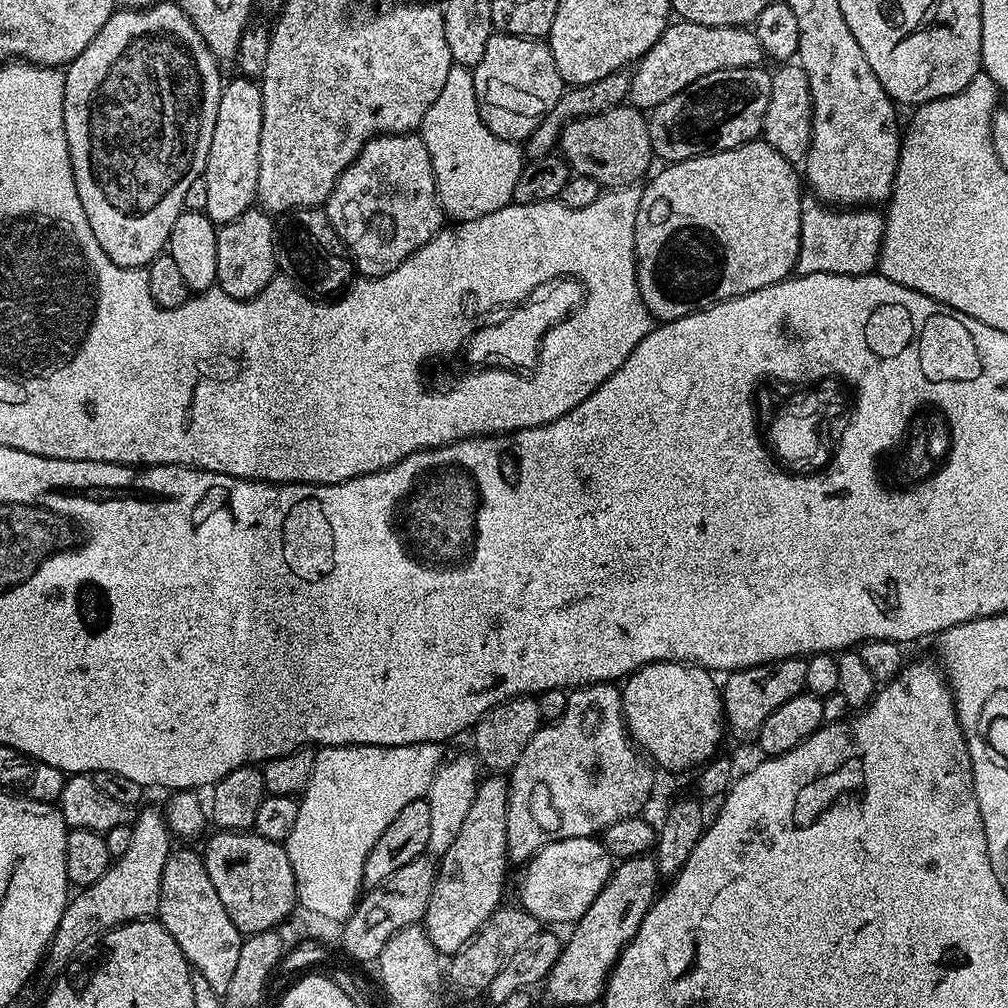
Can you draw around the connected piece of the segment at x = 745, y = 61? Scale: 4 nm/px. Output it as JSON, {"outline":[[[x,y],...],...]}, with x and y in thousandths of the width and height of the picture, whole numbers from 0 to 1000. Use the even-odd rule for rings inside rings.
{"outline":[[[672,19],[664,23],[653,42],[630,64],[623,99],[628,107],[646,109],[692,81],[692,77],[708,73],[708,69],[749,67],[758,59],[756,46],[745,27],[692,26],[684,20]]]}

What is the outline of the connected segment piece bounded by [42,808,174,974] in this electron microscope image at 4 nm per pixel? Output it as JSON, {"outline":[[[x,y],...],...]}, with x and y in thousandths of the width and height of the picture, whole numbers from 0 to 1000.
{"outline":[[[147,802],[144,804],[144,806],[138,806],[136,805],[134,807],[133,813],[130,814],[130,821],[132,825],[132,831],[129,834],[129,839],[126,840],[125,845],[120,847],[119,849],[114,850],[111,854],[111,858],[108,859],[108,861],[105,863],[105,867],[101,867],[101,871],[97,871],[97,875],[93,875],[89,879],[85,879],[84,881],[78,882],[68,892],[67,898],[65,899],[65,903],[62,907],[62,915],[58,915],[58,923],[54,927],[54,931],[52,932],[51,937],[48,938],[48,943],[46,945],[46,951],[43,953],[42,960],[43,963],[48,964],[56,964],[52,966],[60,966],[63,964],[60,964],[63,962],[63,959],[66,958],[67,955],[70,954],[71,951],[75,948],[75,943],[78,942],[79,939],[82,938],[82,937],[87,937],[90,935],[91,932],[102,930],[103,926],[111,924],[111,922],[115,921],[119,917],[128,917],[131,913],[146,913],[148,911],[154,910],[156,906],[159,904],[159,884],[161,883],[161,863],[165,859],[165,851],[169,846],[173,844],[173,836],[171,837],[171,834],[173,834],[173,829],[171,825],[168,824],[168,821],[166,819],[166,815],[163,813],[163,807],[159,804],[154,804],[151,802]]]}

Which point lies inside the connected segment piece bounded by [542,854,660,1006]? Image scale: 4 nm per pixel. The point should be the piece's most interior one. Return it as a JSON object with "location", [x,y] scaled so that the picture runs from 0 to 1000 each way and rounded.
{"location":[574,967]}

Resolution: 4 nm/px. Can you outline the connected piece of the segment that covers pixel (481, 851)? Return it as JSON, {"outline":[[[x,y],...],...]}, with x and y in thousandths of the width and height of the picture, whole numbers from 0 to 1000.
{"outline":[[[496,768],[481,771],[473,777],[470,797],[458,814],[454,831],[450,831],[446,843],[436,850],[427,899],[419,914],[427,935],[431,935],[434,944],[438,946],[457,944],[498,897],[496,888],[500,885],[500,872],[506,862],[502,831],[504,776]]]}

